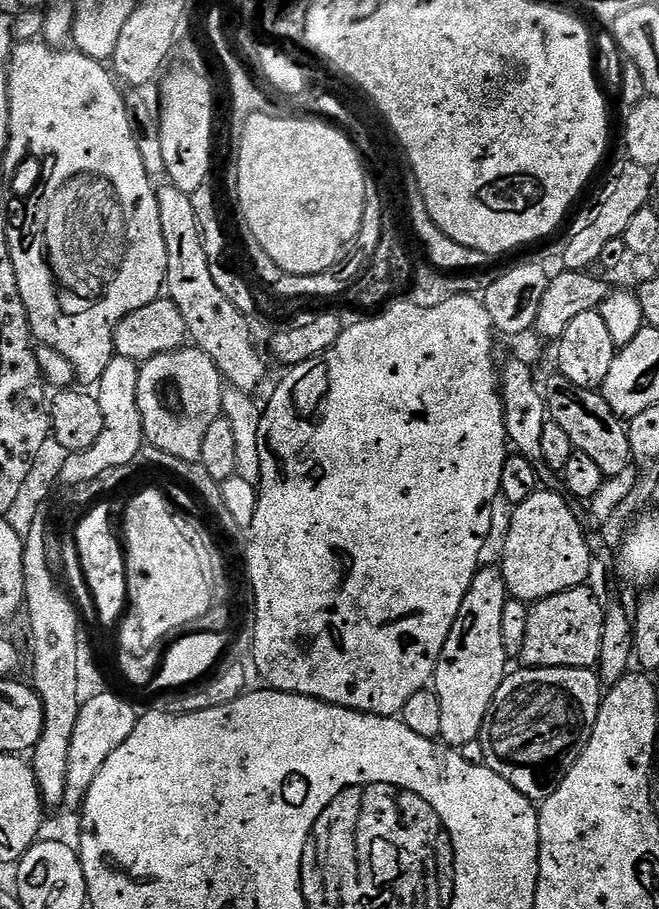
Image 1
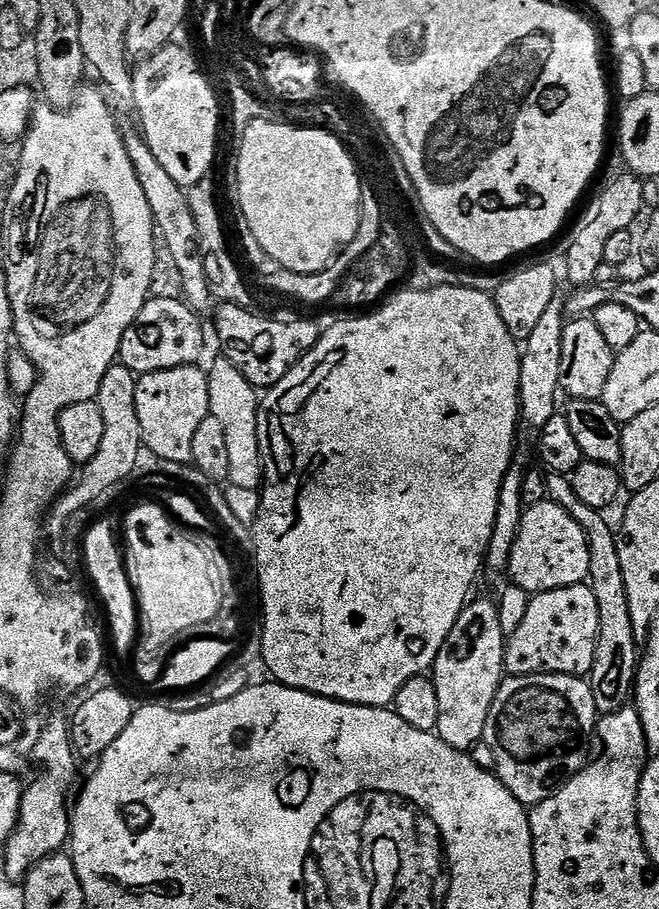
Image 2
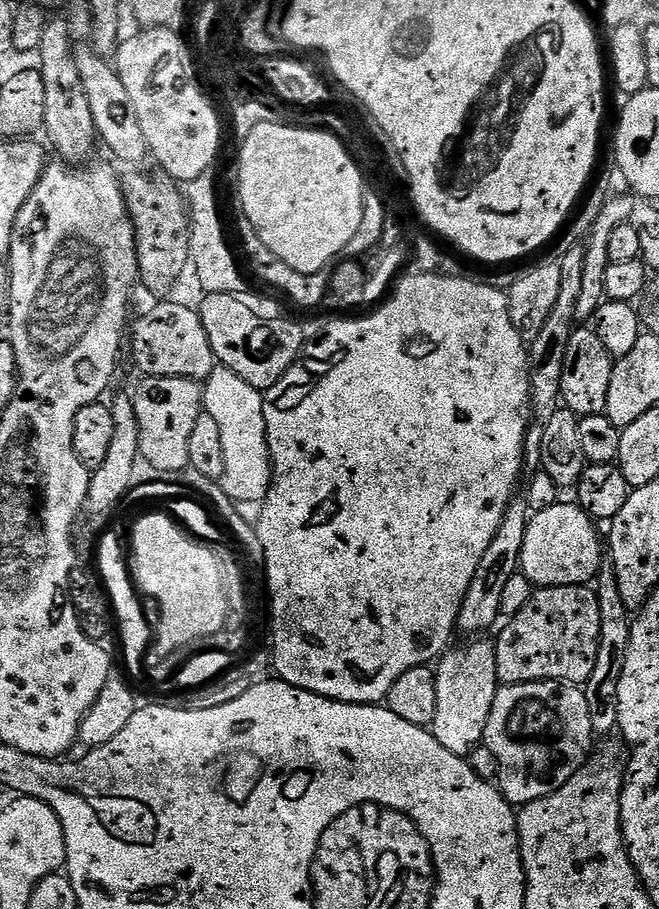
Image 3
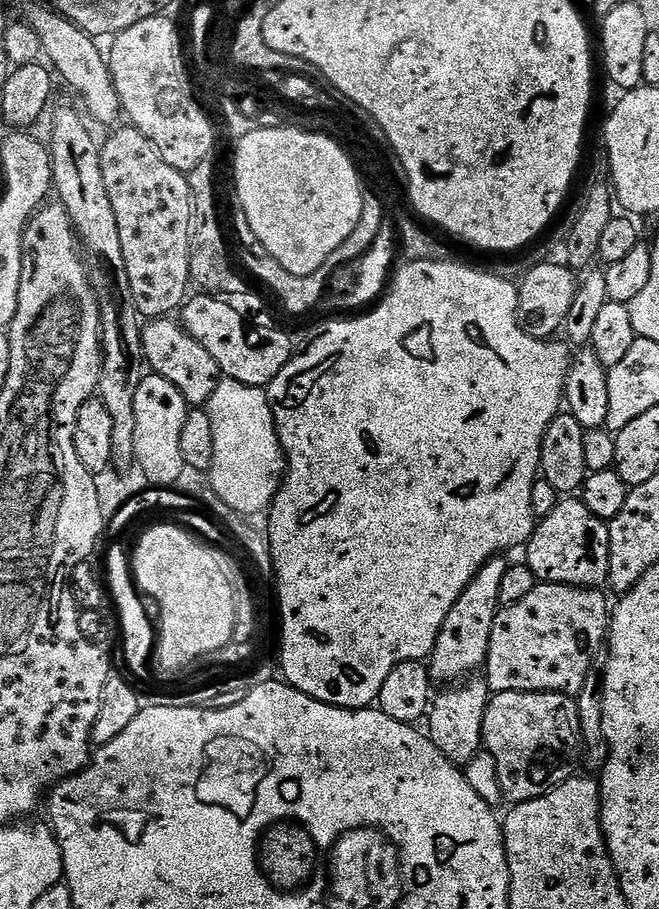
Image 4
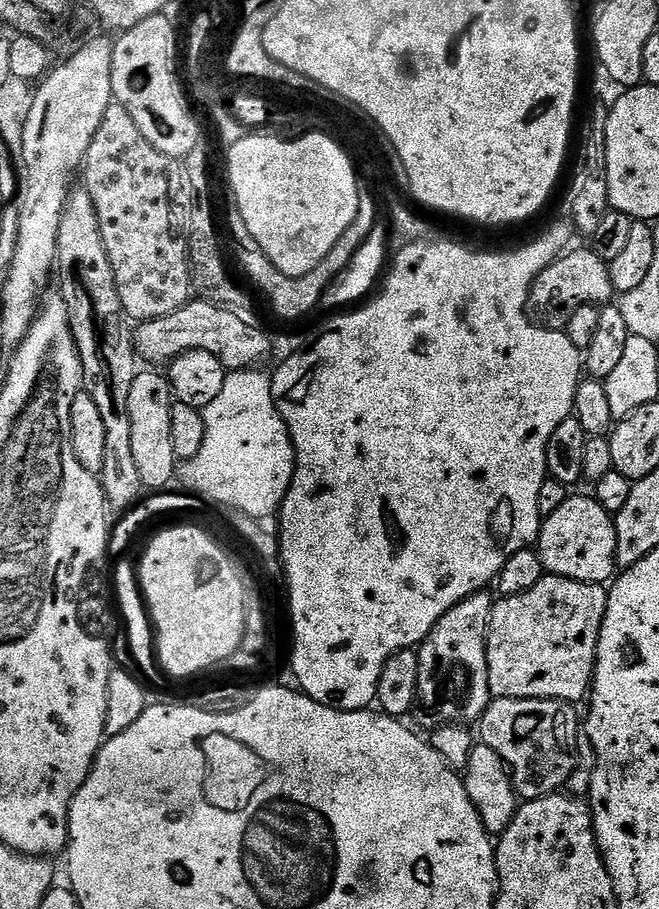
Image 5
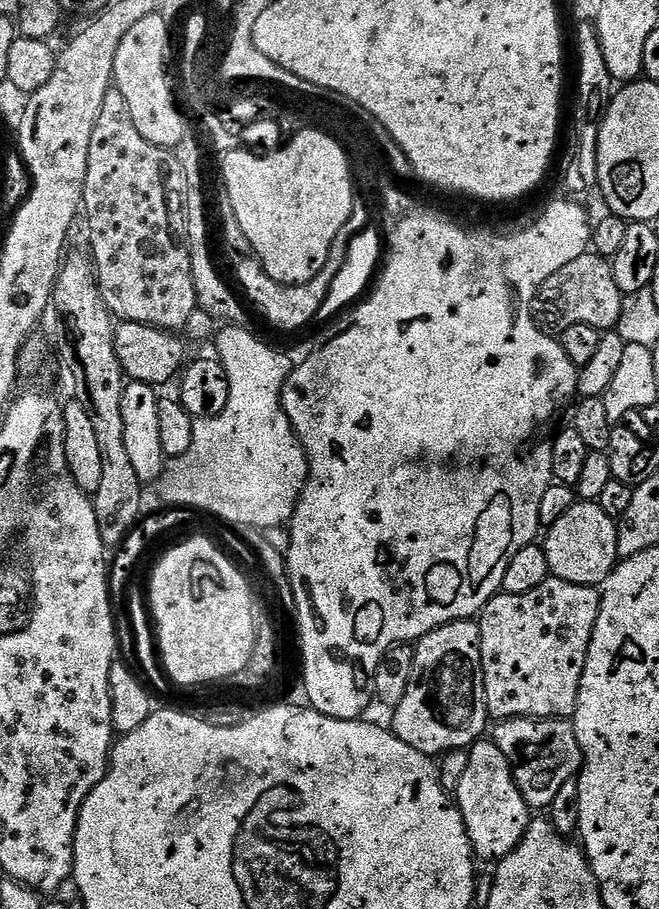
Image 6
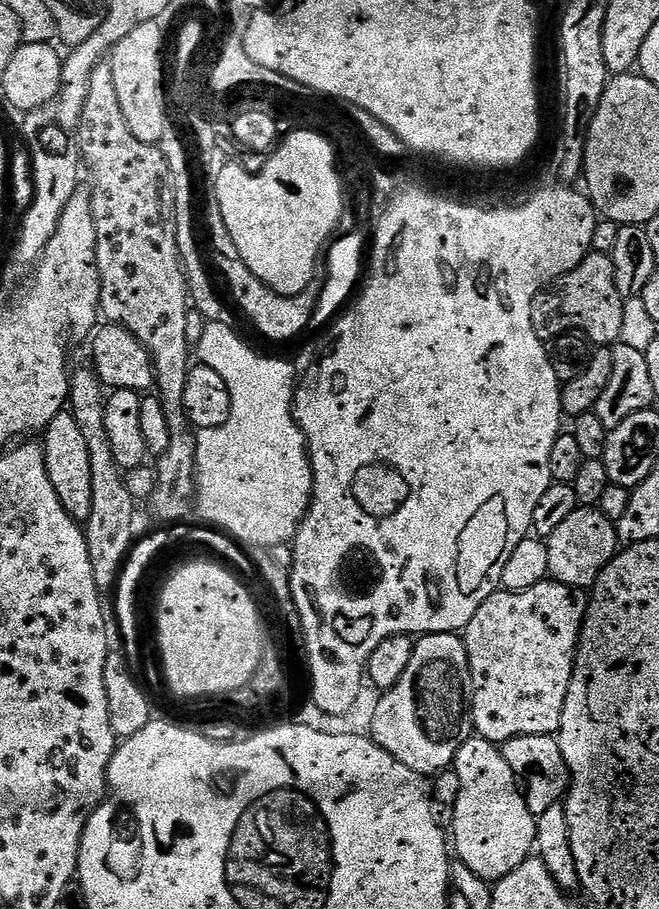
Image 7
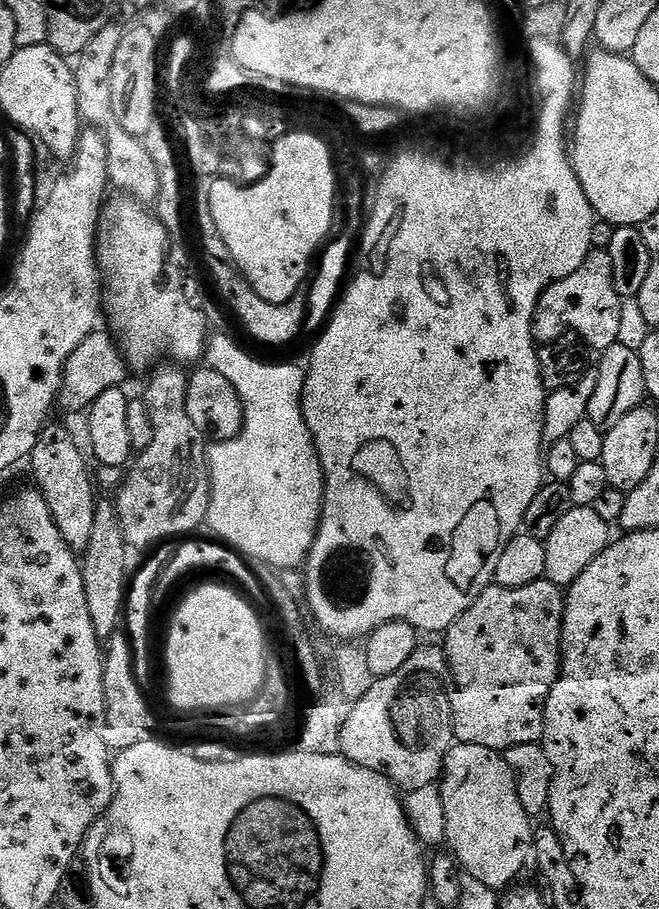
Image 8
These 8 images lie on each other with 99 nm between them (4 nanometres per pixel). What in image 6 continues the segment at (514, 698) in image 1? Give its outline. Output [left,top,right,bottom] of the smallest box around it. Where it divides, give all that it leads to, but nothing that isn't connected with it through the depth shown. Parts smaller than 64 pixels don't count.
[494,718,580,810]

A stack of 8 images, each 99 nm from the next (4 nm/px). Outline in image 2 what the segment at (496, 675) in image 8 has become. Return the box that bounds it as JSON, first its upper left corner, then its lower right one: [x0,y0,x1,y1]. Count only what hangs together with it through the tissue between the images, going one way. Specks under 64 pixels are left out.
[504,583,599,677]

